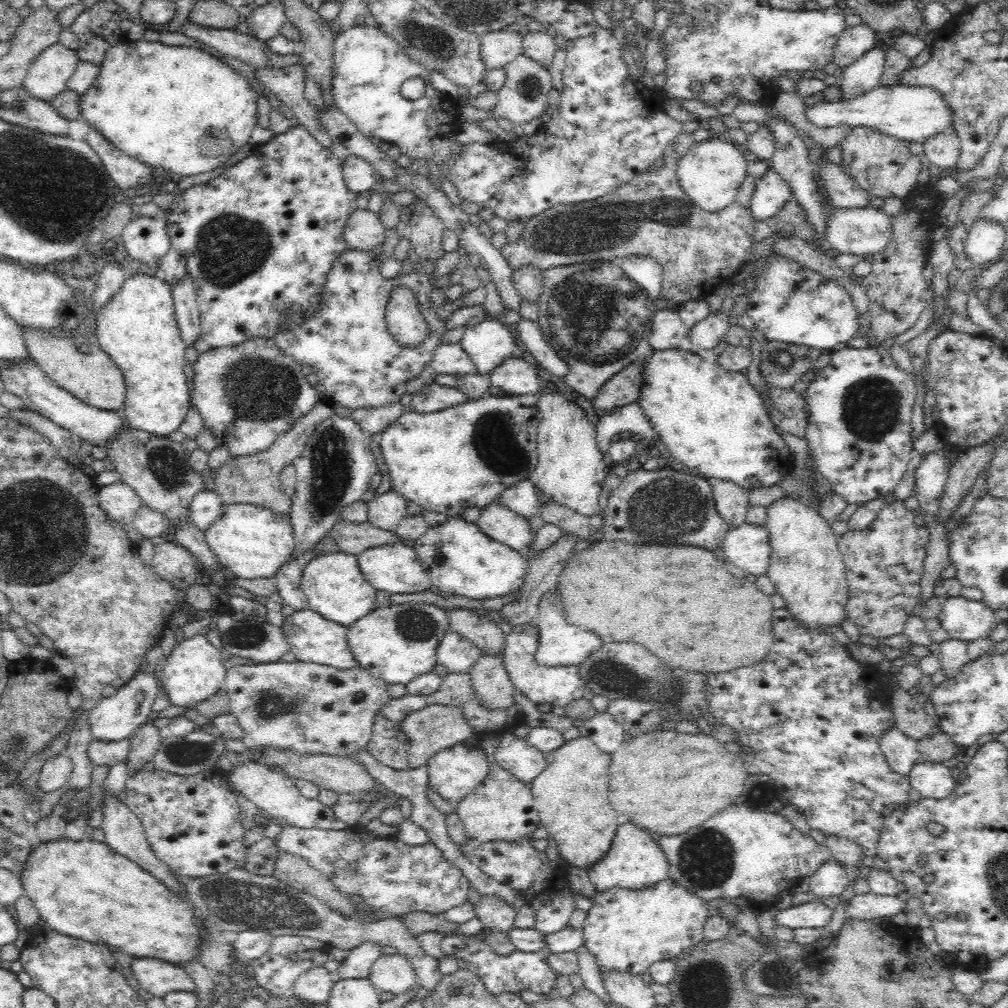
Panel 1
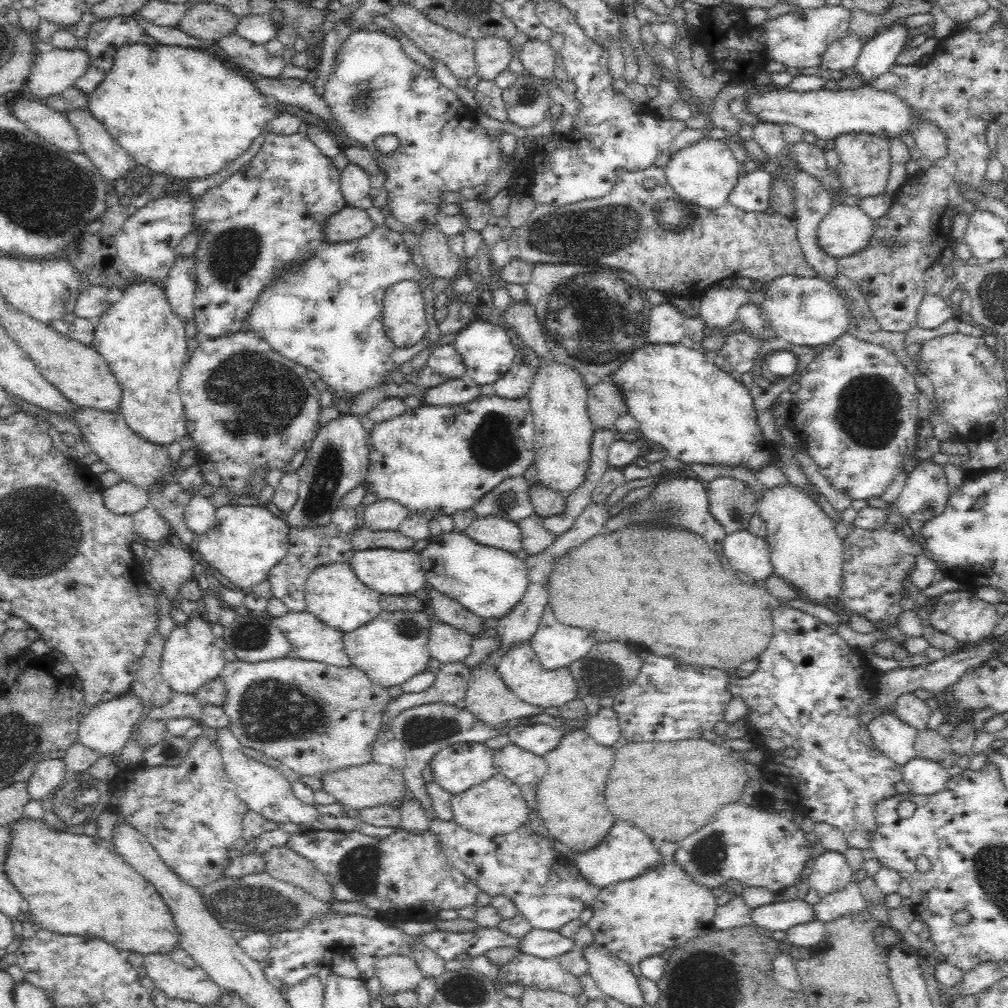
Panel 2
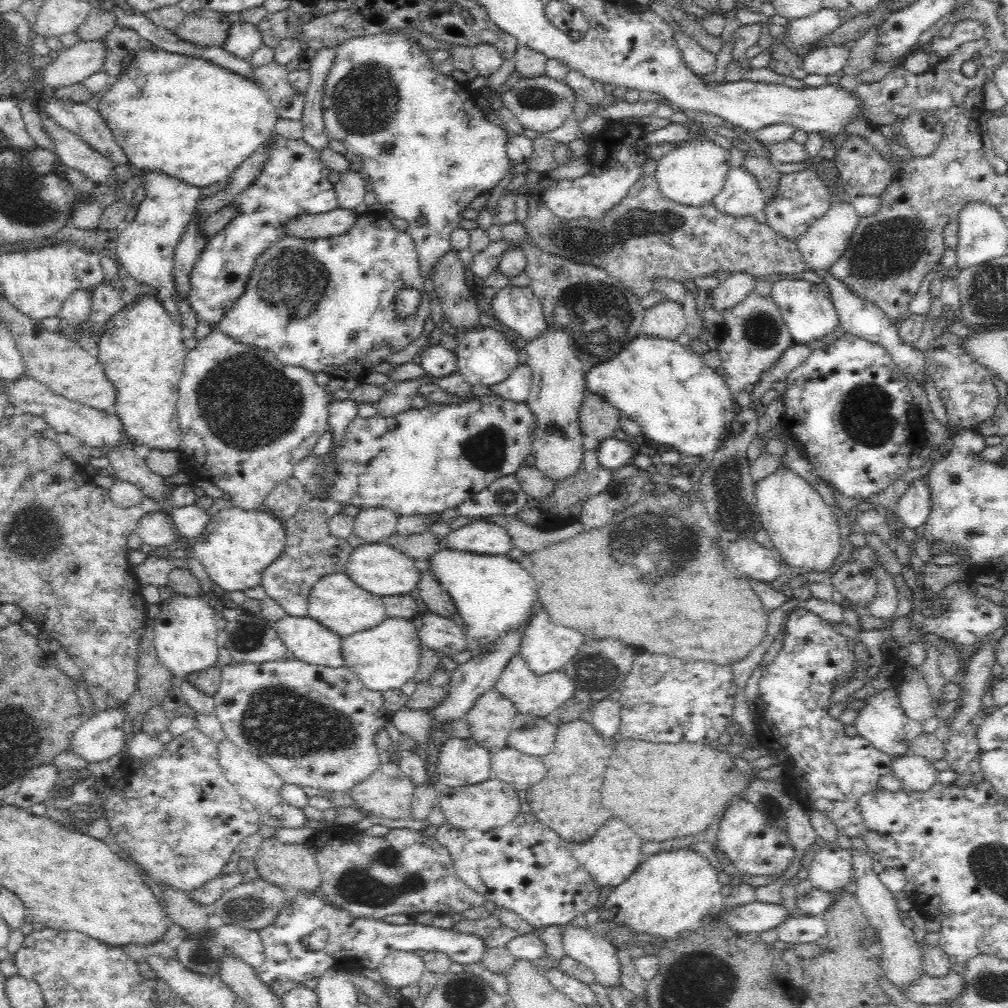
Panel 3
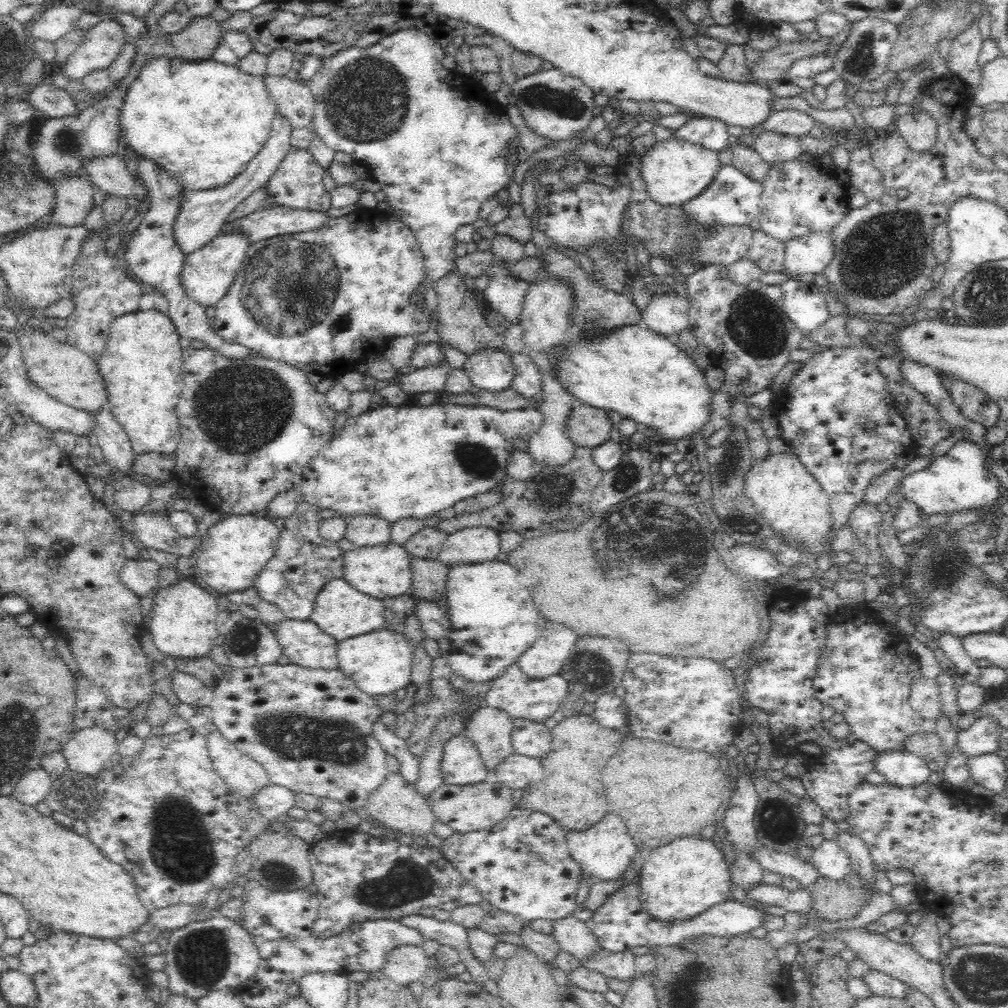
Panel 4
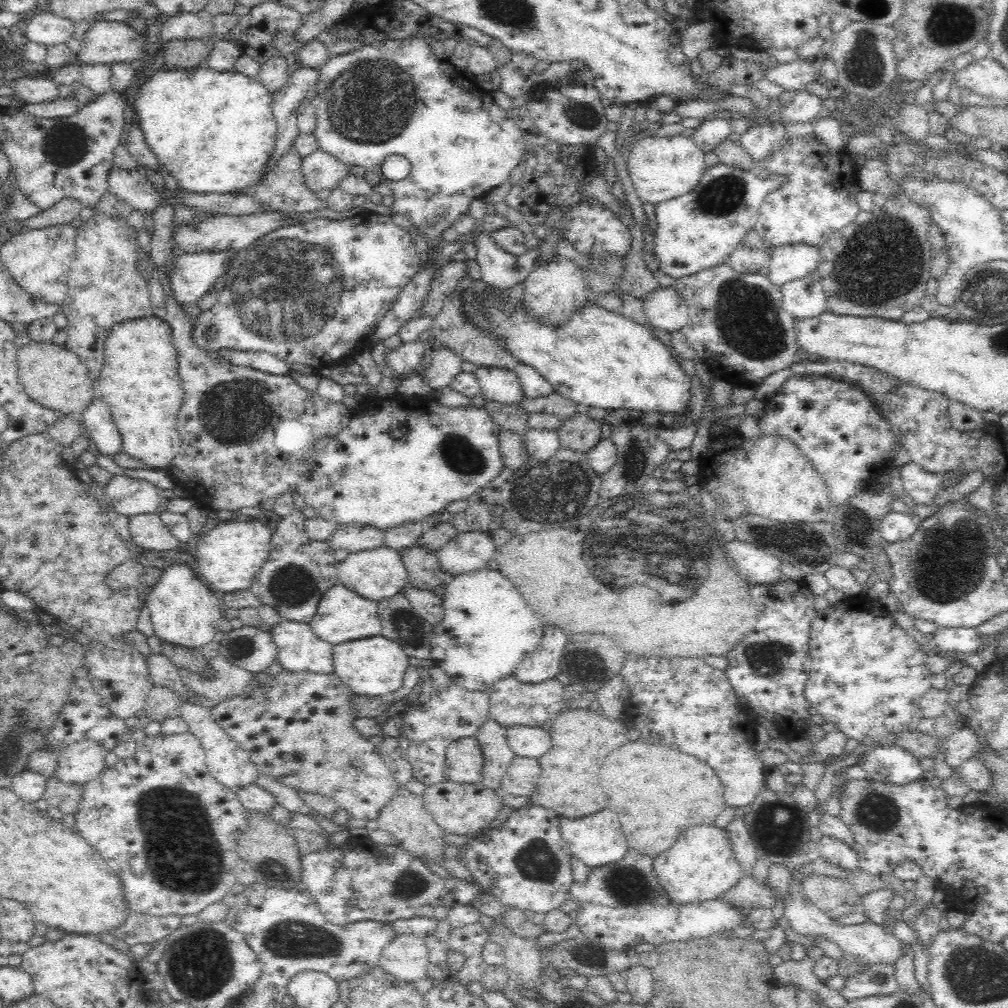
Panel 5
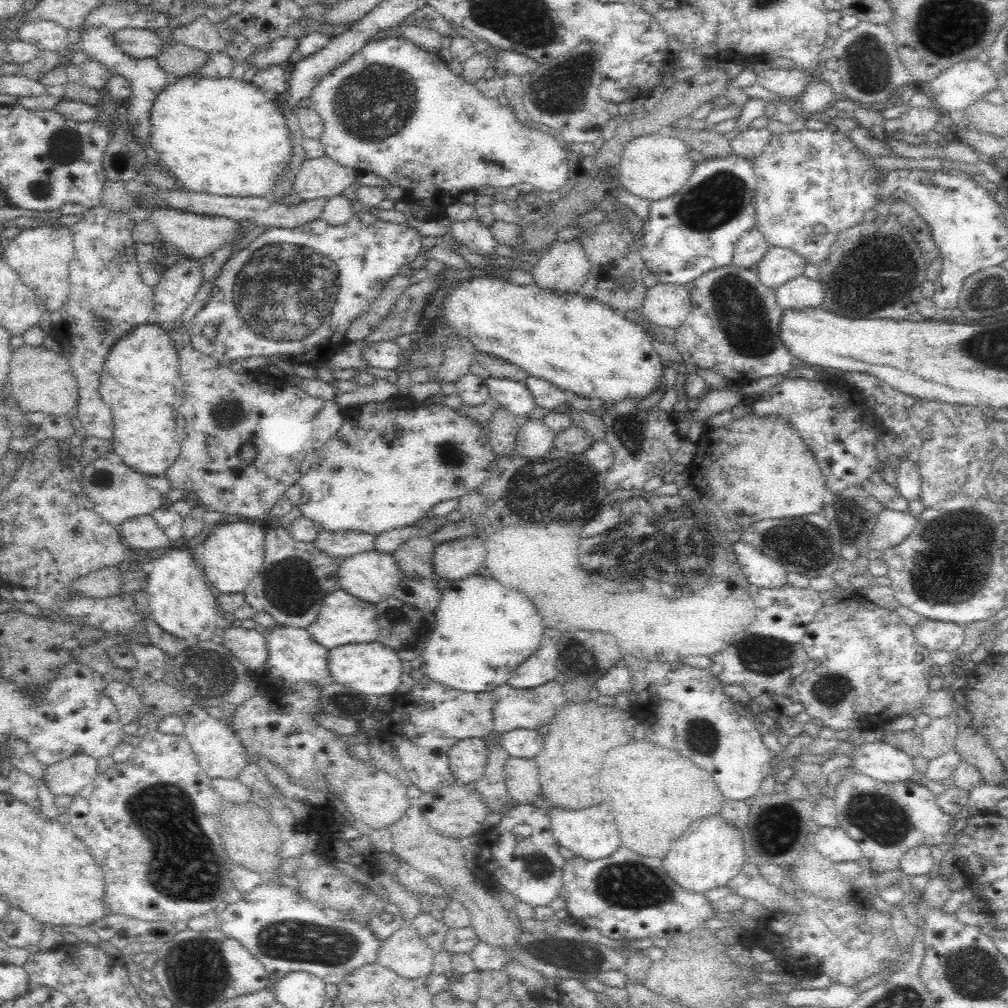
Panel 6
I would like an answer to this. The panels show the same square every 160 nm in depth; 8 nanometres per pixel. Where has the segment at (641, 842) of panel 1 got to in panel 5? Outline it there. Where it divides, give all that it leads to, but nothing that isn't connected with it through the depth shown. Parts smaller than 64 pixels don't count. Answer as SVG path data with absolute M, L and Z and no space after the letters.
M600 810L596 814L582 817L560 817L559 829L564 842L568 844L571 855L584 862L587 867L595 868L622 861L628 850L626 836L622 834L616 812Z

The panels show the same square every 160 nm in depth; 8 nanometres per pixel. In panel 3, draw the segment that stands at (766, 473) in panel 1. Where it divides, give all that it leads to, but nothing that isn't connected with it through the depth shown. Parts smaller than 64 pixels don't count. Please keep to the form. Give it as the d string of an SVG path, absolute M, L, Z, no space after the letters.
M640 332L634 340L628 341L608 360L592 364L584 370L586 394L598 396L610 407L642 427L643 434L658 444L672 446L683 456L704 456L714 453L725 444L730 424L735 418L733 407L736 402L730 395L726 382L716 370L704 363L688 345L678 341L648 336Z

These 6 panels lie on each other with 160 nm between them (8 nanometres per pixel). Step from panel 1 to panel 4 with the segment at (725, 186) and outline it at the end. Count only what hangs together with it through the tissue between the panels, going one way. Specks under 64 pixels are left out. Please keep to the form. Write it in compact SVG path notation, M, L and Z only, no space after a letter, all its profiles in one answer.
M677 136L657 141L640 158L640 176L652 201L661 205L680 206L703 192L718 172L718 153Z

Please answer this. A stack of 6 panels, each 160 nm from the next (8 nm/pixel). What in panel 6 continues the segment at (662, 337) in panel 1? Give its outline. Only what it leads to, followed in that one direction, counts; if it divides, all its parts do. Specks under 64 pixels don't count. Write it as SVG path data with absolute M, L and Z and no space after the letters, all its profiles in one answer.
M658 282L645 294L639 311L650 323L676 329L690 312L691 296L685 285Z

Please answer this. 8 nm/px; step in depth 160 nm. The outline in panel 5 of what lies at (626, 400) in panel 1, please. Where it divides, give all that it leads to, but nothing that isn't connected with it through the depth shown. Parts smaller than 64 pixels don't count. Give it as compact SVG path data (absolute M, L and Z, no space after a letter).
M583 410L568 419L562 419L556 431L561 449L587 454L605 437L606 428Z

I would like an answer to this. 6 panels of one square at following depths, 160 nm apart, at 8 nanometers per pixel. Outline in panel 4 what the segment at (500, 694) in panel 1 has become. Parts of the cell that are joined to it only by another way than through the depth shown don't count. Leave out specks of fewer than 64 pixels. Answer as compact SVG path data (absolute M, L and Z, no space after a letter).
M483 704L465 724L464 735L478 749L489 778L493 778L496 767L514 753L512 728L513 720L508 713Z

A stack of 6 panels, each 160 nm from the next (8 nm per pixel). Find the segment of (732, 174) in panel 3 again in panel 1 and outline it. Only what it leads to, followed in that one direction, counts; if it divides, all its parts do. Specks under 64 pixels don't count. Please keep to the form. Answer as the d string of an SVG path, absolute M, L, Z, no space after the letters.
M772 168L755 180L754 194L750 200L751 213L755 221L768 220L792 199L788 183Z

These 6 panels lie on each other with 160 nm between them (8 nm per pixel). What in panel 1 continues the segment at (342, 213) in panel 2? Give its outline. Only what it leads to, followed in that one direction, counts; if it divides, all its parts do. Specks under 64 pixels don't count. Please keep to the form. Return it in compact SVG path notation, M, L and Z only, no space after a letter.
M354 209L342 230L342 237L349 246L356 250L378 248L384 242L385 226L377 213L368 209Z

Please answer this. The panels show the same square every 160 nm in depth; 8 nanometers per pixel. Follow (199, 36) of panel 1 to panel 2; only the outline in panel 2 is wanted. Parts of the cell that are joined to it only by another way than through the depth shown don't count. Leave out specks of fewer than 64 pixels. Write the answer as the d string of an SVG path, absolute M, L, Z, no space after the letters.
M234 32L217 42L220 49L232 57L239 66L254 72L259 76L276 79L288 63L281 57L272 57L263 45L256 45L248 40L243 40Z

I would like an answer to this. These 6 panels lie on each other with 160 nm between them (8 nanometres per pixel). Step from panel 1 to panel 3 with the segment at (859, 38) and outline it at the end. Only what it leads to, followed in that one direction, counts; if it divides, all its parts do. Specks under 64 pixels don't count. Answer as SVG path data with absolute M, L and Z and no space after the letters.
M830 46L810 51L801 59L800 69L807 75L830 75L834 78L842 71L849 56L849 46Z

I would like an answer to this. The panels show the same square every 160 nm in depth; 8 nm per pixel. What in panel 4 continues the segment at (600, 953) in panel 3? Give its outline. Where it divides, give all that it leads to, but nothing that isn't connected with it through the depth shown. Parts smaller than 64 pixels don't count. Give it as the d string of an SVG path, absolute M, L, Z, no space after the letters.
M572 915L552 922L553 936L560 943L561 950L569 952L577 960L592 956L600 945L594 934L586 927L585 922L577 920Z

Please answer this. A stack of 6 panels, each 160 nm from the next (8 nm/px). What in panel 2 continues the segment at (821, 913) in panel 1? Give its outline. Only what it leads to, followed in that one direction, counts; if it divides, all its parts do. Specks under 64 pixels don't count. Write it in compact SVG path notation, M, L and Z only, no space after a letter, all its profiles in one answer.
M792 900L752 908L750 918L760 929L775 932L786 931L799 923L811 922L816 919L816 914L810 904L802 900Z

